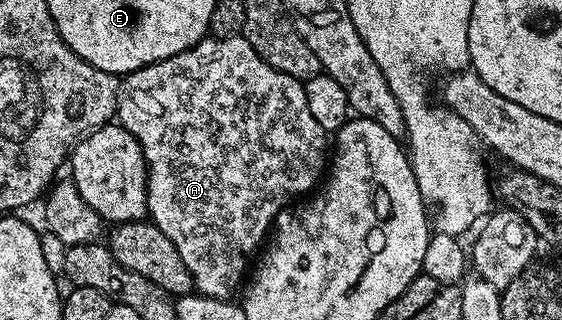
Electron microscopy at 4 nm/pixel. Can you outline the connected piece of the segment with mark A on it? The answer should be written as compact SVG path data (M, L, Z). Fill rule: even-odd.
M206 36L190 50L184 50L167 60L159 60L155 64L139 68L133 74L124 75L119 86L115 118L127 132L131 132L131 136L135 136L145 156L147 167L145 205L148 217L153 225L161 229L163 236L167 236L167 240L175 244L179 256L183 256L183 264L187 264L187 272L191 272L196 293L204 294L207 298L229 300L234 297L233 293L236 292L237 285L239 290L246 277L245 265L248 264L249 257L256 252L257 245L261 241L261 245L266 241L279 211L286 209L287 204L292 203L289 201L296 194L308 195L322 181L323 171L327 166L327 142L325 146L327 132L319 128L315 116L311 116L307 108L307 96L302 79L292 78L271 68L271 64L267 64L258 56L255 48L251 48L251 44L244 36L236 38Z

